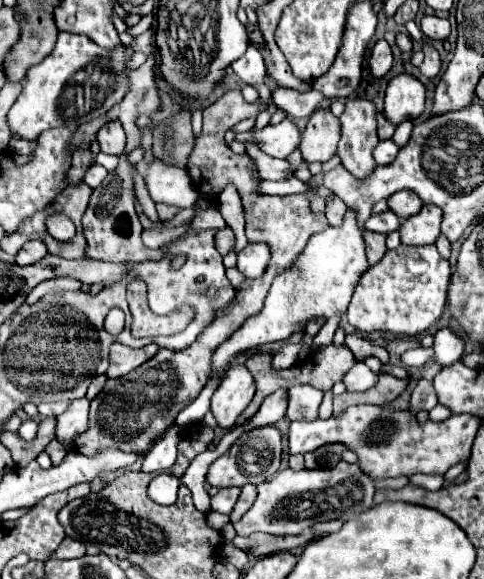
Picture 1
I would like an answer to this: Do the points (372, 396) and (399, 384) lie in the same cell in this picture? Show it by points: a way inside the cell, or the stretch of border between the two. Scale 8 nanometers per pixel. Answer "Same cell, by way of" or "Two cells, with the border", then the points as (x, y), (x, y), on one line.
Same cell, by way of (384, 389)

